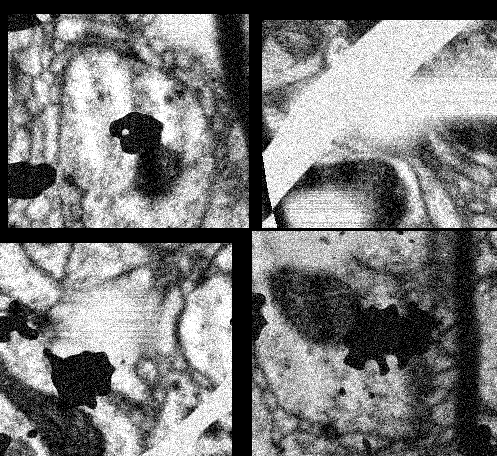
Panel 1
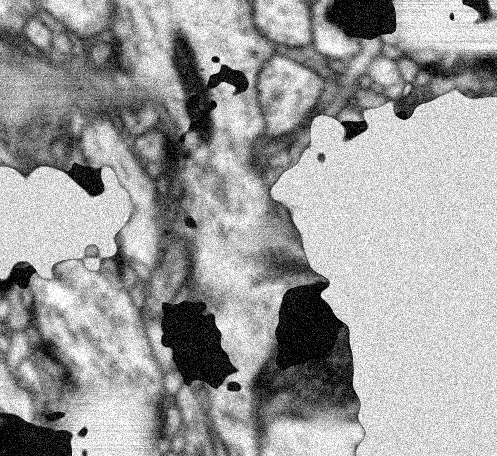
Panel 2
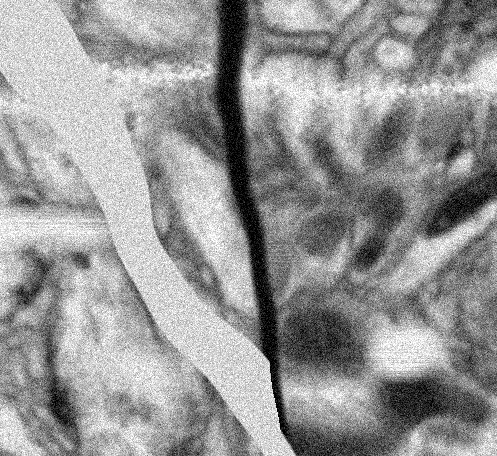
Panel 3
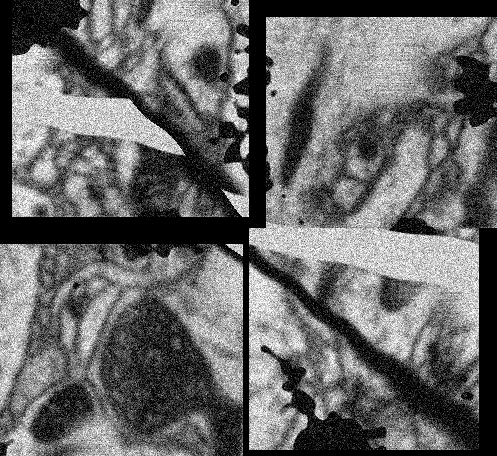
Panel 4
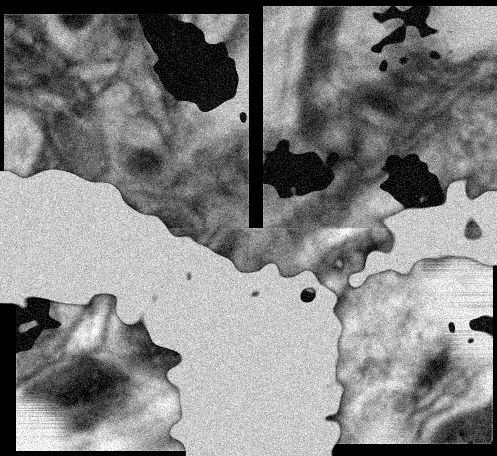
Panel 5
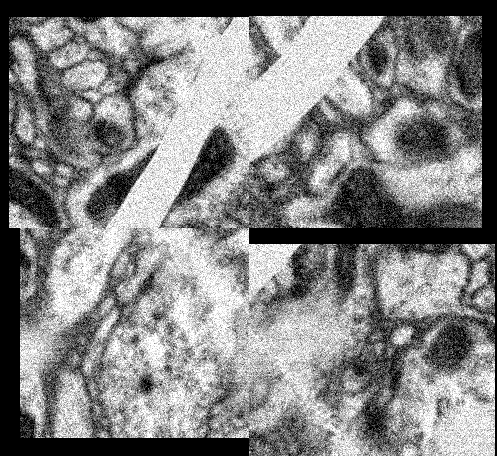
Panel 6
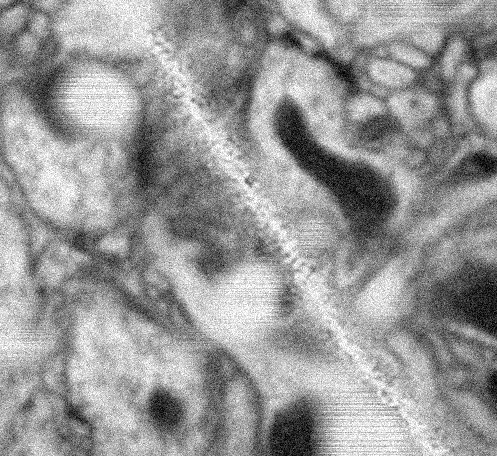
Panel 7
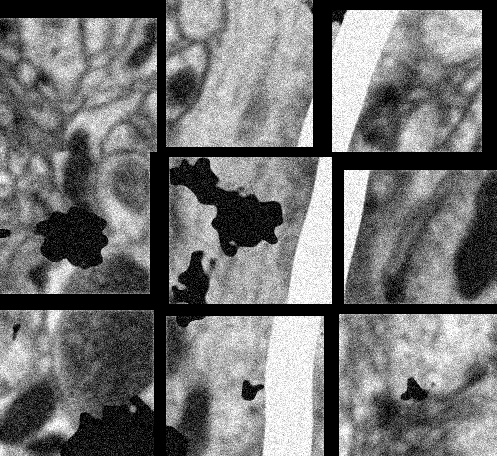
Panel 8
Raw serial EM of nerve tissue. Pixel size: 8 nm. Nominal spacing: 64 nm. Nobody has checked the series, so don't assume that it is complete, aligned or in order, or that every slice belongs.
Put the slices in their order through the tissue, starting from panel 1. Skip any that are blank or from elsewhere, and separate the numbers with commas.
1, 7, 6, 3, 5, 2, 4, 8

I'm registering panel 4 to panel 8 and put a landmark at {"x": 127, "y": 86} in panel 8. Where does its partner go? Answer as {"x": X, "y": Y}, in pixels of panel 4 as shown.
{"x": 138, "y": 53}

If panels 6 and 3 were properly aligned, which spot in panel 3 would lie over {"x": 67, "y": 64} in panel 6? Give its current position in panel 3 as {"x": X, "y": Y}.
{"x": 410, "y": 35}

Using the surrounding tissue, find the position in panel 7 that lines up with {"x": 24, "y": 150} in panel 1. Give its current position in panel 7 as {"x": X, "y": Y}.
{"x": 32, "y": 387}

